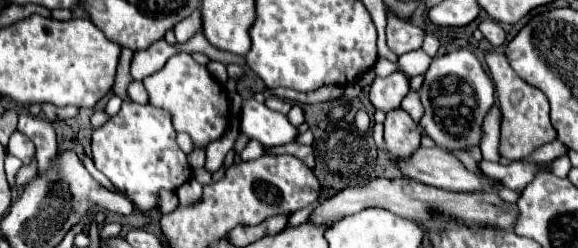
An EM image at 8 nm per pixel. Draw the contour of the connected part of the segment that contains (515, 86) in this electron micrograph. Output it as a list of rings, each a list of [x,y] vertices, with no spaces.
[[[490,51],[484,57],[490,75],[494,79],[496,85],[496,93],[498,93],[498,103],[500,103],[500,111],[502,111],[502,135],[500,135],[500,155],[506,159],[522,159],[528,157],[534,149],[538,149],[544,143],[550,143],[556,139],[556,131],[550,125],[550,107],[548,107],[548,99],[546,95],[542,95],[536,87],[524,83],[508,65],[504,53],[498,51]]]

